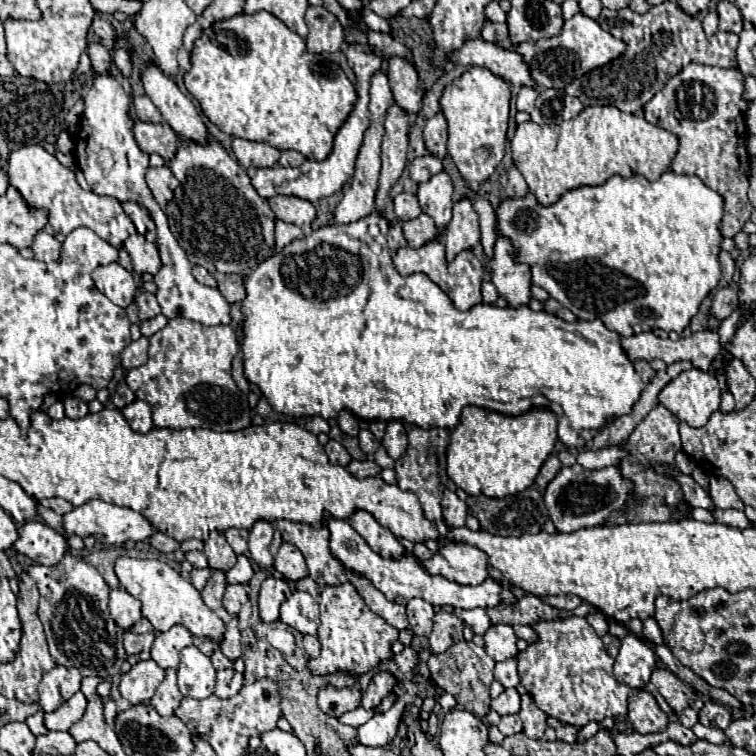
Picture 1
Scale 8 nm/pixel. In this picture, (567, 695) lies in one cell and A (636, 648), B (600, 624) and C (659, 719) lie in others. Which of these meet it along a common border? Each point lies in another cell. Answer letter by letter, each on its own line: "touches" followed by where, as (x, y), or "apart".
A: touches (616, 679)
B: touches (592, 628)
C: touches (627, 704)

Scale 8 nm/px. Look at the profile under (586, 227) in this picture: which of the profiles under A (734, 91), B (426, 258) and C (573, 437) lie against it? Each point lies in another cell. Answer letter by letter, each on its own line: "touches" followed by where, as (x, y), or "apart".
A: touches (711, 189)
B: apart
C: touches (603, 324)

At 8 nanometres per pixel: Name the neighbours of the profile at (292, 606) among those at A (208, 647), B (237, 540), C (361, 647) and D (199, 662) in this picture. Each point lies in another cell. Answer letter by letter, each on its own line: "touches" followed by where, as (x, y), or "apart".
A: apart
B: apart
C: touches (319, 618)
D: apart

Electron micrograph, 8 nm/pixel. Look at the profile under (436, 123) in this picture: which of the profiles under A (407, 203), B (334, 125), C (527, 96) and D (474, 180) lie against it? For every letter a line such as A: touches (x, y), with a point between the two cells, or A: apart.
A: apart
B: apart
C: apart
D: touches (446, 130)

